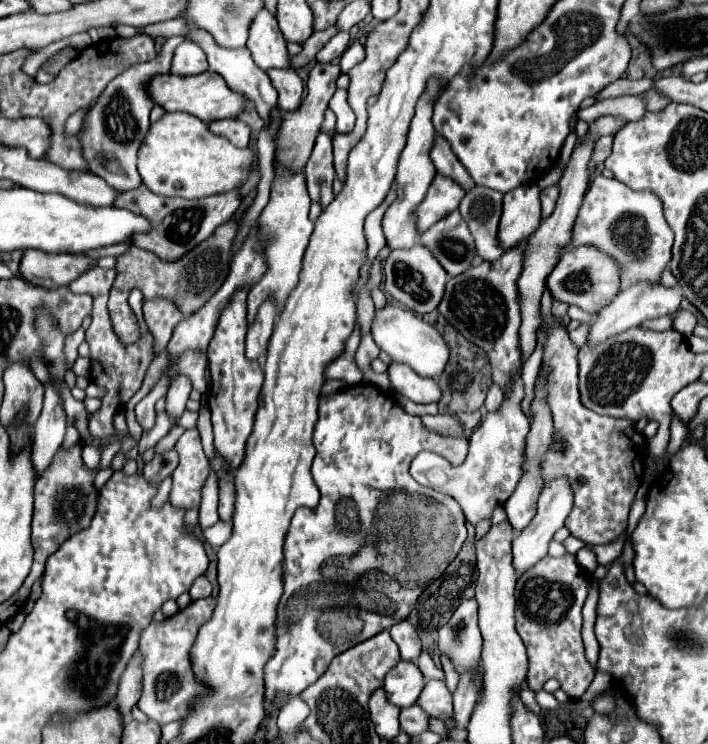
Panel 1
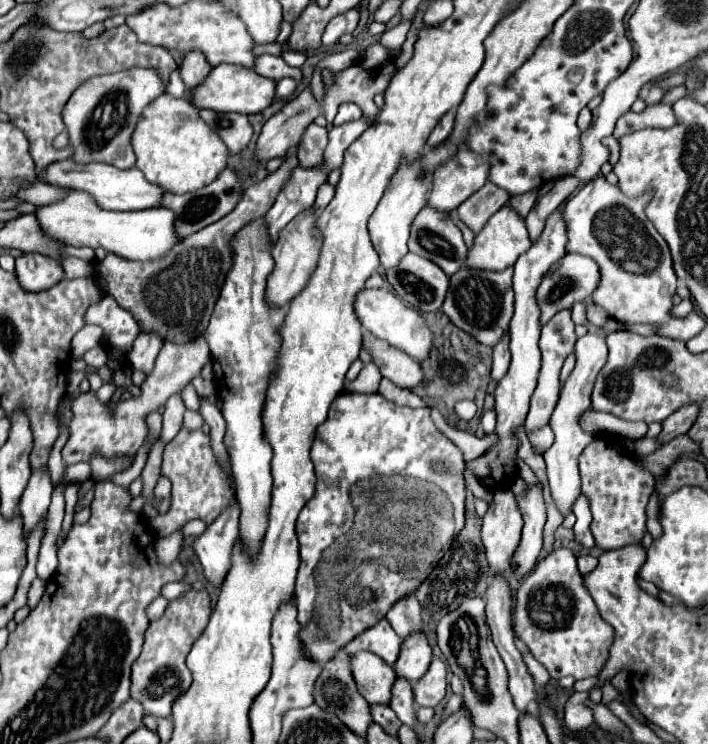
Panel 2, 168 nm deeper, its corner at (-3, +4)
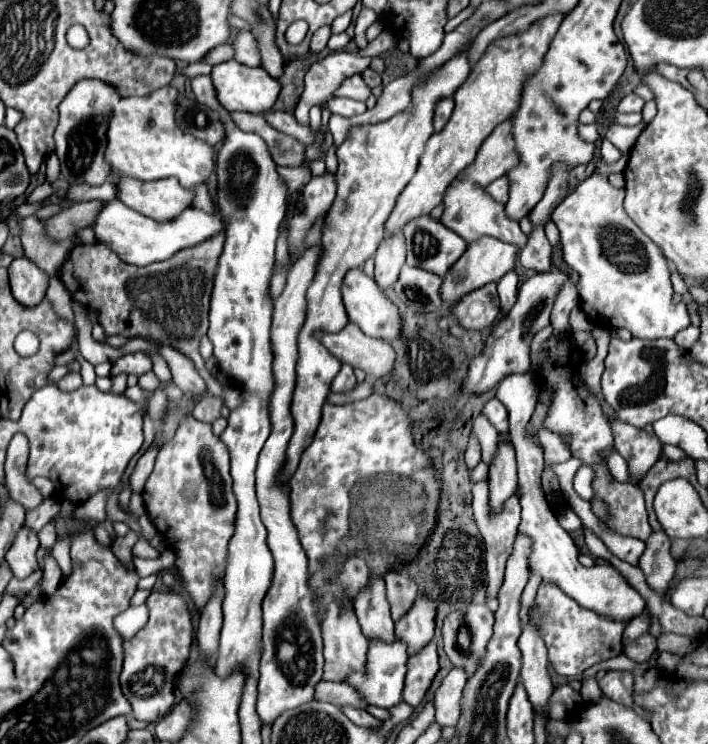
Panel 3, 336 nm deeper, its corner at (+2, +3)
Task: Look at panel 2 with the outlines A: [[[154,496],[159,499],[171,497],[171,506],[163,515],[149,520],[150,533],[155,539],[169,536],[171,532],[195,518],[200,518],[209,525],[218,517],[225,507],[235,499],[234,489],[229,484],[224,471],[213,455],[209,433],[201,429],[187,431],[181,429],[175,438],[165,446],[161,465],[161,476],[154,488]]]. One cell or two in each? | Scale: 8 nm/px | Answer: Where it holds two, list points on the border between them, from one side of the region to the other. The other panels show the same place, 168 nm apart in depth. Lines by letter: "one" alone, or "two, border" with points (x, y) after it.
A: two, border (161, 475), (164, 475), (171, 484), (171, 496)

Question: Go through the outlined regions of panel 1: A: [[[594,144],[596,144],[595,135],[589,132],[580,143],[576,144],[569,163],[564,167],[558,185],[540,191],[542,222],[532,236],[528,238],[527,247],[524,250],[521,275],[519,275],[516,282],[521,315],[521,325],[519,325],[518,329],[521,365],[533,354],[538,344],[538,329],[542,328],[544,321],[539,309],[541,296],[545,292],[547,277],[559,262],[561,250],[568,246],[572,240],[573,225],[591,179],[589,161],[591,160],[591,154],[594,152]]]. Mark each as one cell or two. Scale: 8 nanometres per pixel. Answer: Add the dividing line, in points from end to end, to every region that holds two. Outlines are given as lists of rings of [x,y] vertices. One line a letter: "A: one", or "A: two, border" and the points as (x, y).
A: two, border (558, 185), (559, 193), (554, 208), (550, 214), (542, 219)

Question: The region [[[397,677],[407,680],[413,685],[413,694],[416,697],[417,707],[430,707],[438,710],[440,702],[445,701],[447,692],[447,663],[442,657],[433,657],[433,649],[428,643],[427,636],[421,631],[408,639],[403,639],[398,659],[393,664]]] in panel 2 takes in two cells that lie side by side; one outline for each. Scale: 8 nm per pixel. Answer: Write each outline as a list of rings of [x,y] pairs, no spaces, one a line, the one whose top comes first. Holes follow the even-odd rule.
[[[421,631],[417,635],[403,639],[393,669],[397,677],[407,680],[410,685],[414,685],[428,672],[431,659],[433,659],[433,649],[431,649],[425,633]]]
[[[433,657],[426,675],[413,685],[413,694],[416,697],[417,707],[430,707],[438,710],[440,702],[445,701],[447,692],[448,667],[442,657]]]

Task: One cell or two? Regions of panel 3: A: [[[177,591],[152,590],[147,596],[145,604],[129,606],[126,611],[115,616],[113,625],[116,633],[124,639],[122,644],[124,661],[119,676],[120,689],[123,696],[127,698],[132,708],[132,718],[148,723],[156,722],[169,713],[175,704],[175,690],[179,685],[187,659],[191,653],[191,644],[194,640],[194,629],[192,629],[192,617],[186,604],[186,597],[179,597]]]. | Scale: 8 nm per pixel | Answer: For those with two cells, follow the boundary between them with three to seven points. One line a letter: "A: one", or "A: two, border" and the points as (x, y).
A: two, border (144, 604), (147, 609), (145, 624), (130, 639), (124, 640)

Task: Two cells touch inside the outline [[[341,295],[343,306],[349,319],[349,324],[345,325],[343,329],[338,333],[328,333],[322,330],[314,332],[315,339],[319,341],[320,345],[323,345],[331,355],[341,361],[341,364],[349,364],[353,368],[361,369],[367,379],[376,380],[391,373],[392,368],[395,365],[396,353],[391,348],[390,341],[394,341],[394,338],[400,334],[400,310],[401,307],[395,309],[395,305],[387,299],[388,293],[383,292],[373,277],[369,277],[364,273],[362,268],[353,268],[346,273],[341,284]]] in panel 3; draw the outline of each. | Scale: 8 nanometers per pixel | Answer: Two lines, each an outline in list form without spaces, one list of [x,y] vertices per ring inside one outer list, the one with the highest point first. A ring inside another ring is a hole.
[[[353,268],[346,273],[341,284],[341,295],[349,322],[355,323],[363,333],[387,342],[394,341],[399,336],[401,307],[395,309],[395,305],[385,297],[388,293],[383,292],[374,278],[366,275],[362,268]]]
[[[349,322],[338,333],[317,330],[314,336],[341,364],[361,369],[367,379],[385,377],[394,368],[396,353],[390,342],[370,337],[355,323]]]

